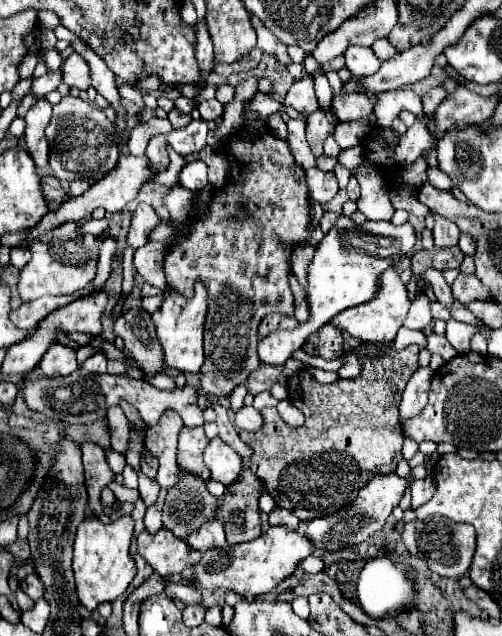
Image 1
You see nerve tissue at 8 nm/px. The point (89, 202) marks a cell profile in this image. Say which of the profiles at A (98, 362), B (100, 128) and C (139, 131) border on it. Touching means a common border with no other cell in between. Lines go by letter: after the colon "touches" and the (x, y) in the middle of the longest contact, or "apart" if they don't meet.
A: apart
B: touches (111, 169)
C: touches (133, 154)

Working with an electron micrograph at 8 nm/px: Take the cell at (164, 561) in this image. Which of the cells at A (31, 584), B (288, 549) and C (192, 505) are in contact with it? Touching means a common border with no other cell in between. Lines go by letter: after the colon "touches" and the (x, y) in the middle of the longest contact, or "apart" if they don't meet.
A: apart
B: touches (196, 562)
C: touches (173, 534)

